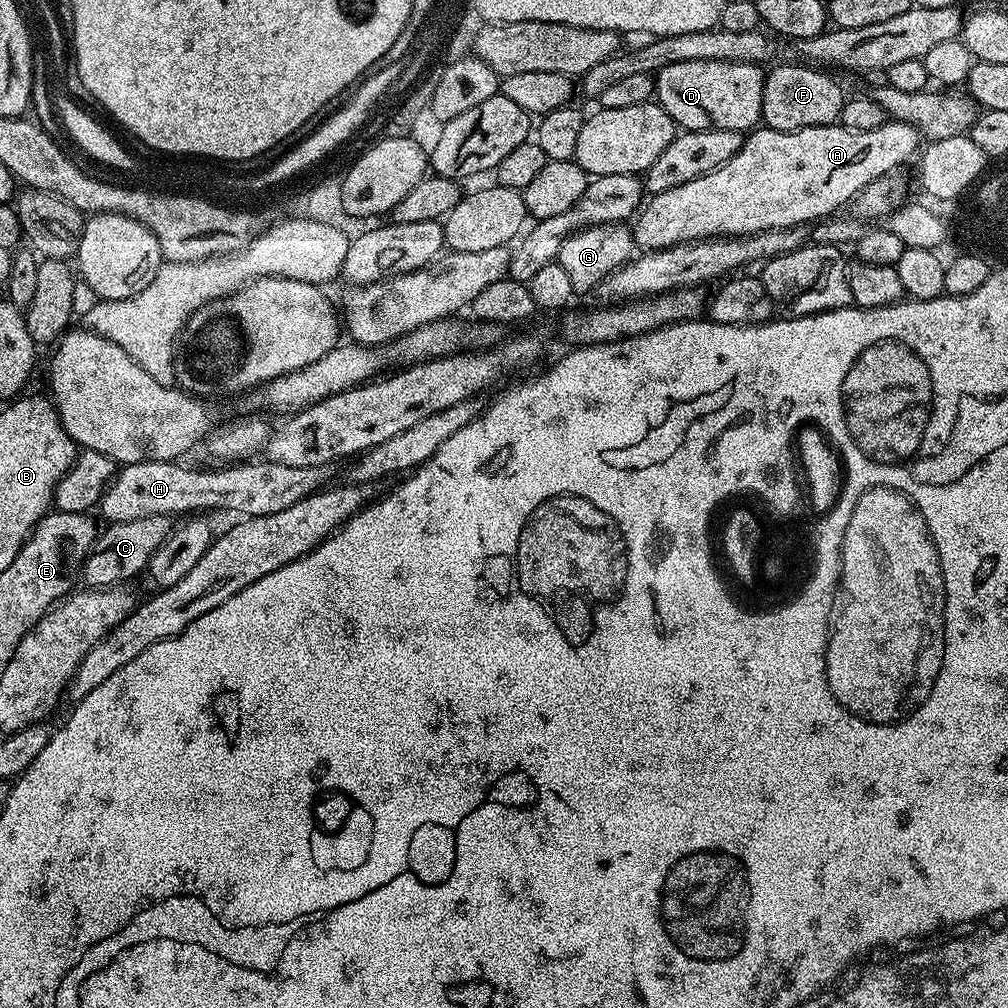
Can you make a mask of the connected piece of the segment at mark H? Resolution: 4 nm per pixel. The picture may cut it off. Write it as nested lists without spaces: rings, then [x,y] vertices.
[[[267,458],[260,459],[216,466],[213,472],[199,472],[196,468],[187,468],[184,462],[170,460],[125,464],[105,490],[98,512],[105,516],[108,524],[134,522],[134,518],[151,516],[180,518],[185,514],[203,513],[200,512],[203,508],[225,508],[228,512],[237,512],[237,517],[247,518],[278,514],[278,510],[290,510],[294,502],[302,502],[302,498],[313,496],[325,487],[325,466],[291,468]]]

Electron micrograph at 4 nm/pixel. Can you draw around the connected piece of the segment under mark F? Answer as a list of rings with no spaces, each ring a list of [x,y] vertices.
[[[804,62],[795,63],[777,63],[775,65],[777,68],[765,75],[762,86],[761,121],[767,127],[779,132],[793,132],[803,128],[837,123],[846,99],[843,86],[832,77],[835,75],[819,67],[809,66]]]

